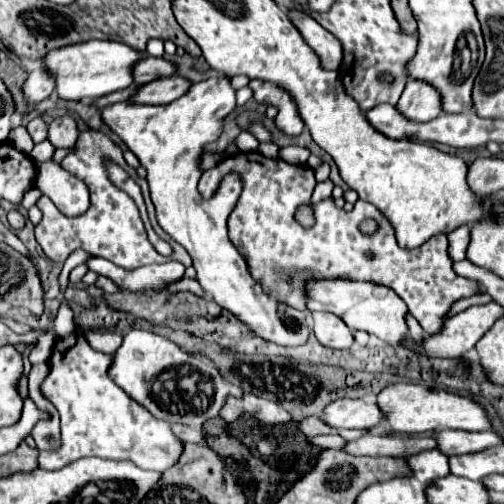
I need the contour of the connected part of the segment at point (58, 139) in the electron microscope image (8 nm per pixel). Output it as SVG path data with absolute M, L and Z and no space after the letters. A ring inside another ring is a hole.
M58 117L48 127L48 141L56 149L72 147L76 137L78 137L78 129L76 129L76 121L72 117Z

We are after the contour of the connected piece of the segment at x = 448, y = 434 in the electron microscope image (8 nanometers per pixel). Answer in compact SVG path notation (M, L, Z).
M438 431L432 435L436 439L438 451L444 455L464 455L464 453L476 453L492 445L500 445L502 439L494 431Z

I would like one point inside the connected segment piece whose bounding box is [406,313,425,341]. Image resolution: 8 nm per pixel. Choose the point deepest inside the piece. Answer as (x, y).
(415, 330)

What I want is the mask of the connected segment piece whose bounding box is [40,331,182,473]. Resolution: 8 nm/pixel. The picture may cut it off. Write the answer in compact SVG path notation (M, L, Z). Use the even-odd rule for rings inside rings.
M76 331L54 343L50 370L41 390L59 412L60 449L56 453L40 453L42 469L60 469L82 457L100 457L132 461L140 469L162 473L178 461L182 443L172 435L170 423L154 419L106 375L110 359L112 355L94 351L84 335Z

